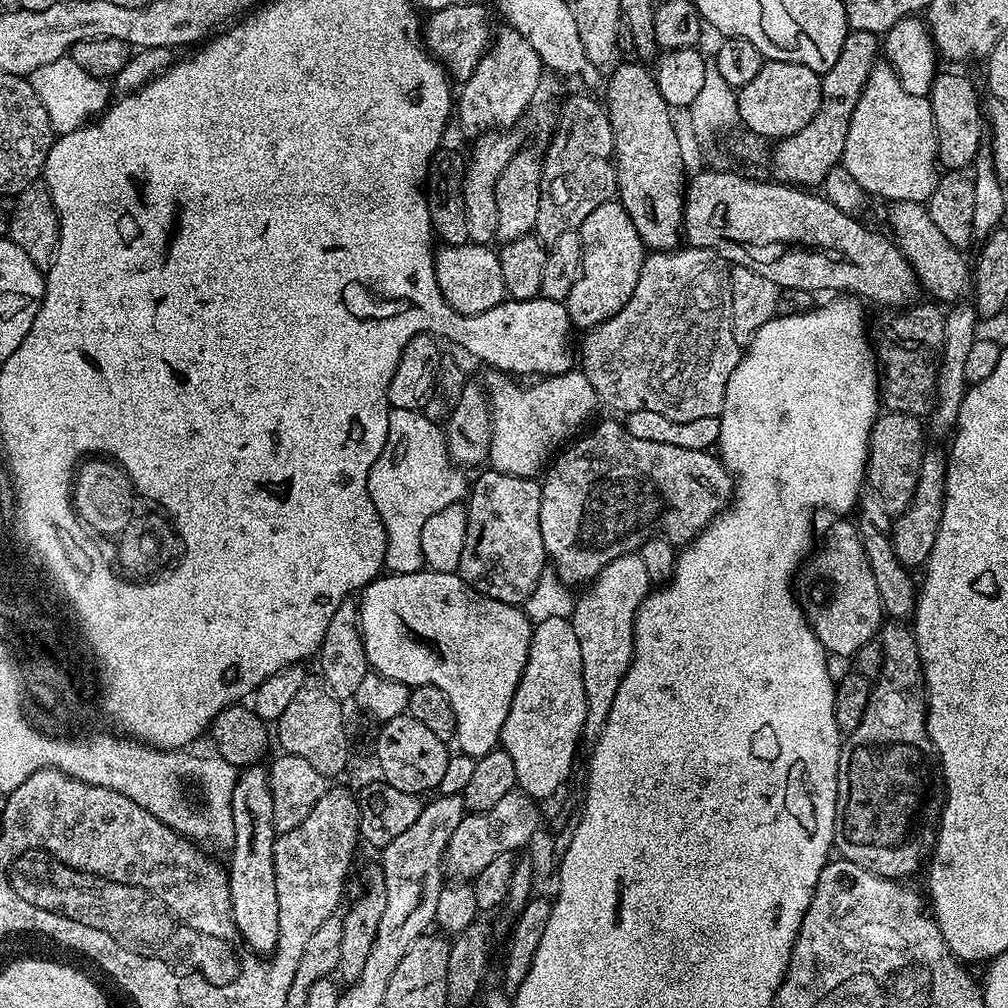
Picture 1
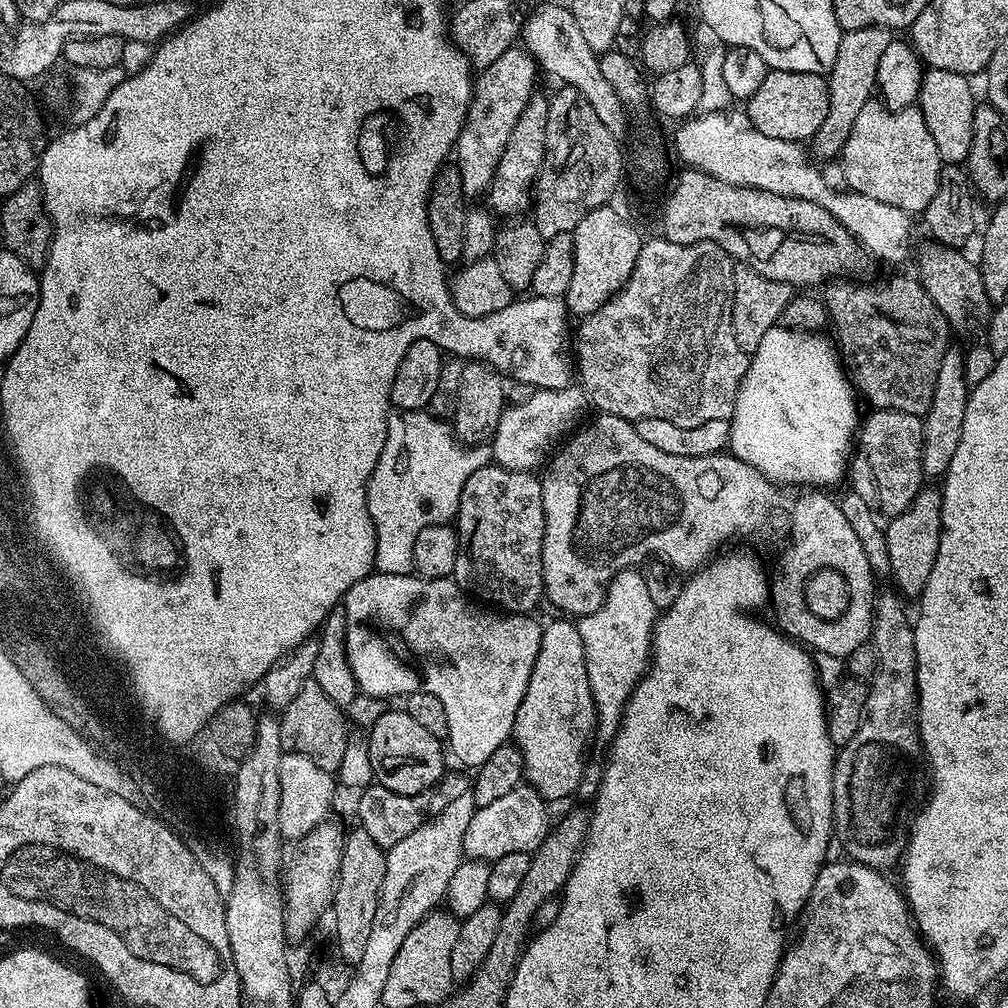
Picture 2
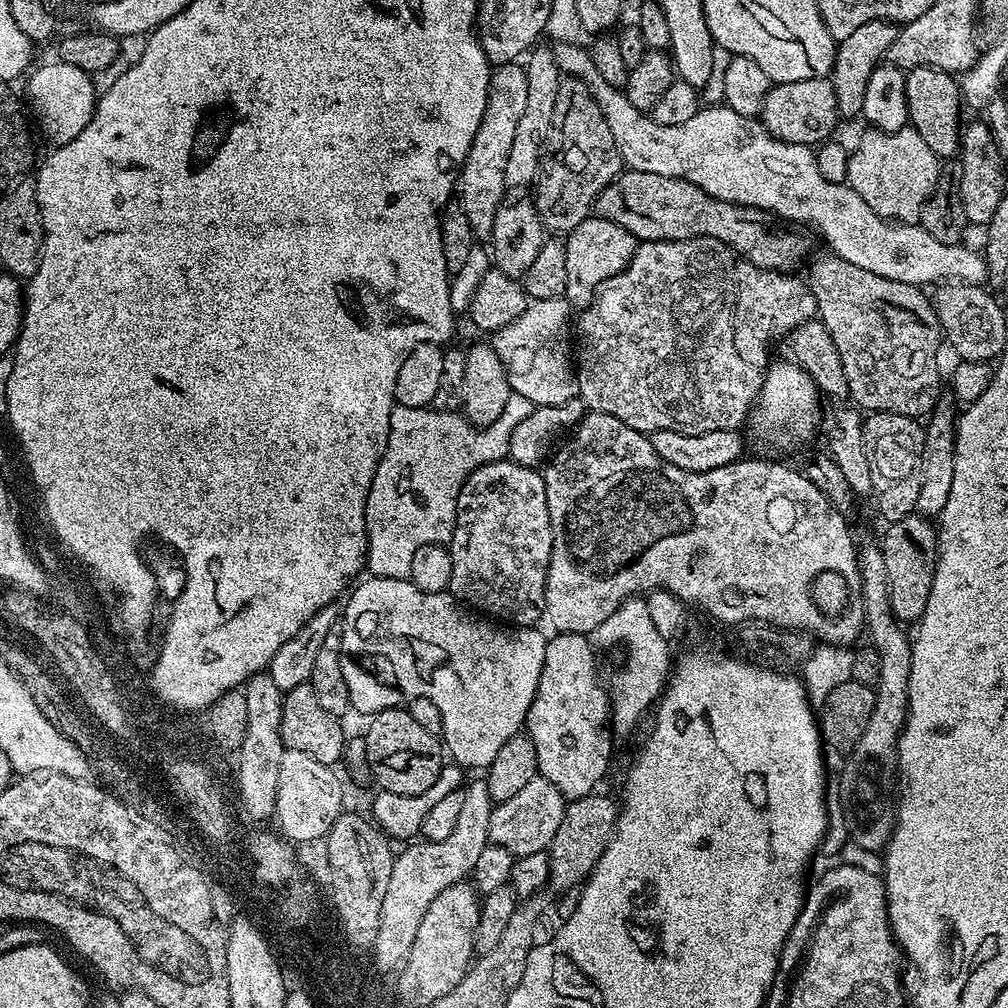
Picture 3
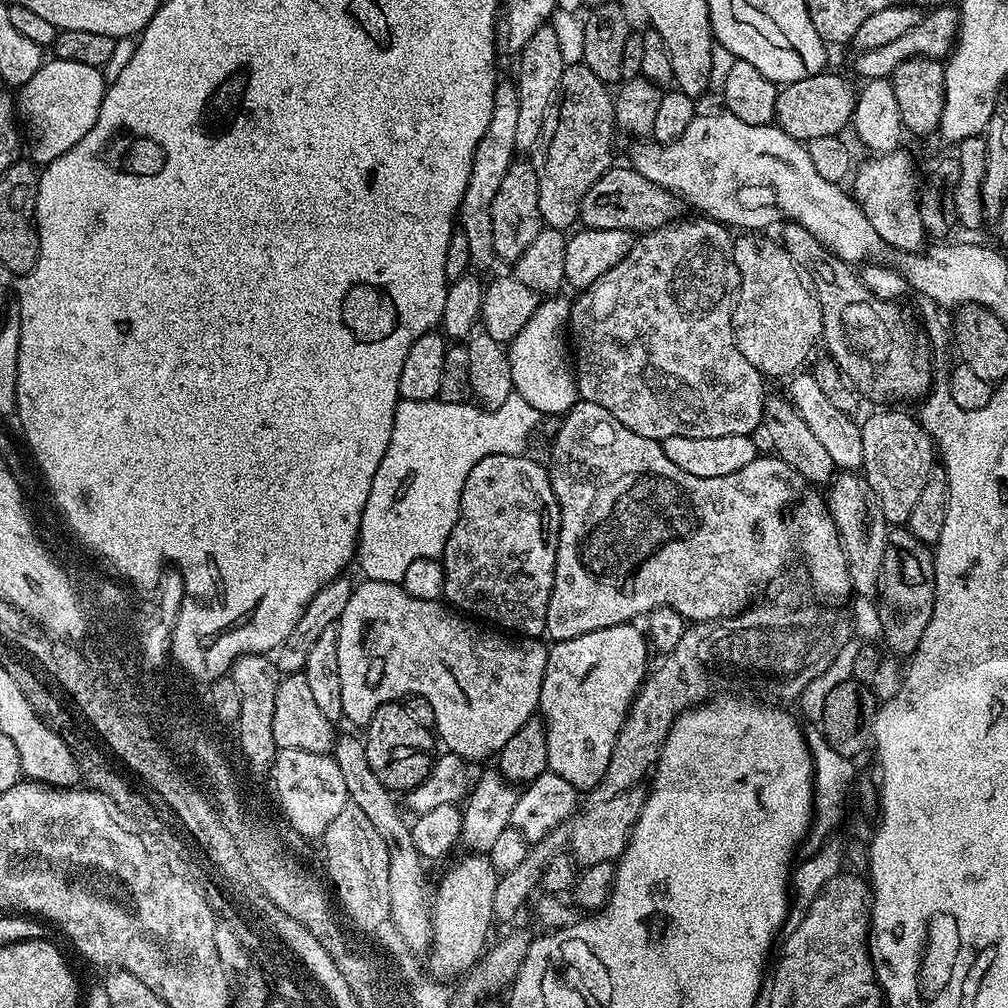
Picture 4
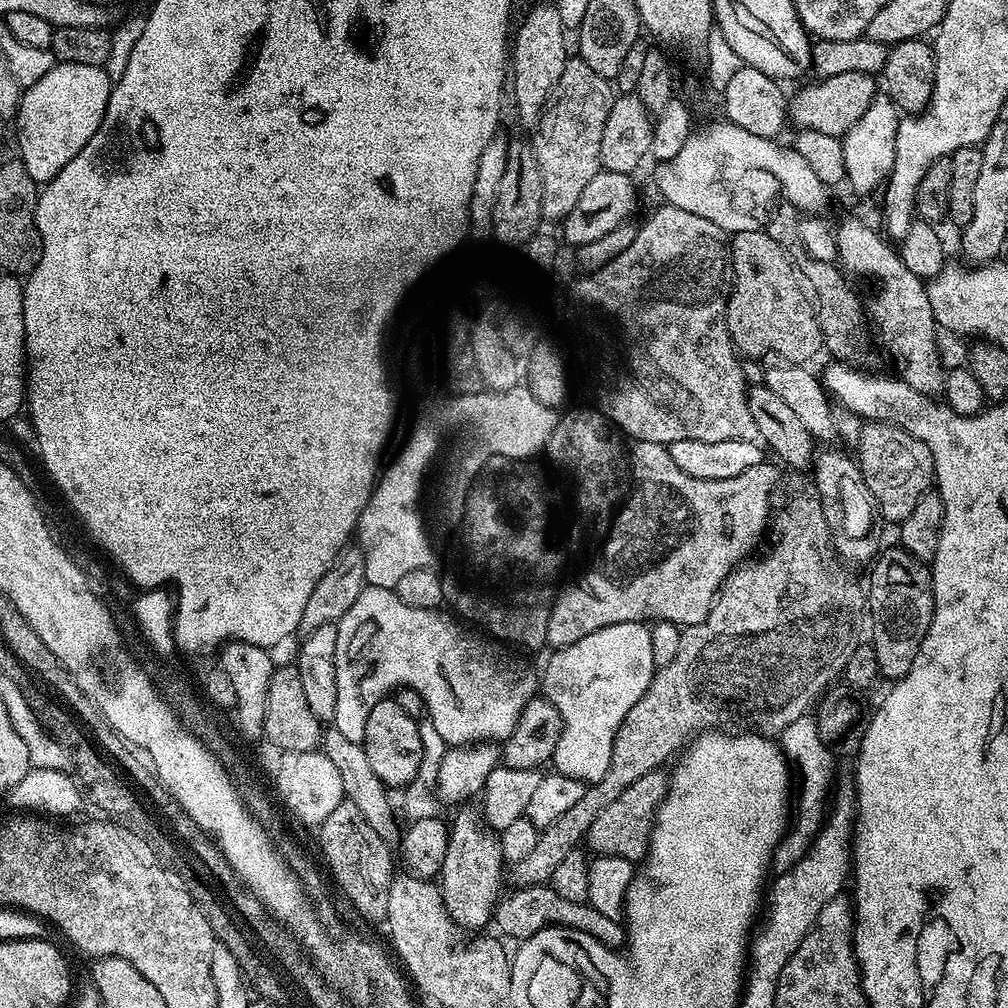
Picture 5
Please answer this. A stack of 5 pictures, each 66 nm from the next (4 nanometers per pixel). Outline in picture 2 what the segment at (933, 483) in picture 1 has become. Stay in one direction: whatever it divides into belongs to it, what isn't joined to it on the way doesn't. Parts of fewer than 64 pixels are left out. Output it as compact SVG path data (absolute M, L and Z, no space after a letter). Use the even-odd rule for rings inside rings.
M921 487L908 511L891 517L884 528L886 550L890 550L890 580L896 583L895 591L904 598L918 598L923 594L938 558L940 531L944 528L940 517L941 493L928 487Z

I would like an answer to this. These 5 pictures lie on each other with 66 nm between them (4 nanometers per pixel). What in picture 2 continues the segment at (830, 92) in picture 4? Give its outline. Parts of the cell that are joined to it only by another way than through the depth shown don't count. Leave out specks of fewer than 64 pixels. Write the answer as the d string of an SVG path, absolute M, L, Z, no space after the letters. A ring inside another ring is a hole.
M770 70L762 78L762 86L746 101L750 122L762 134L770 138L782 138L793 142L811 141L812 135L826 122L830 110L828 82L824 76L805 72L778 72Z

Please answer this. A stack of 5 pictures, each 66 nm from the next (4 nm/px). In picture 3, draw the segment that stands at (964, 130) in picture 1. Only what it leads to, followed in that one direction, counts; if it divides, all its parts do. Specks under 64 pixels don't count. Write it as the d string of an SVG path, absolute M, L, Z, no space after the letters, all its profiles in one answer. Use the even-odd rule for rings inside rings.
M919 64L906 72L906 98L908 99L908 124L922 134L926 146L941 158L952 158L960 151L962 119L962 93L957 77L930 66Z

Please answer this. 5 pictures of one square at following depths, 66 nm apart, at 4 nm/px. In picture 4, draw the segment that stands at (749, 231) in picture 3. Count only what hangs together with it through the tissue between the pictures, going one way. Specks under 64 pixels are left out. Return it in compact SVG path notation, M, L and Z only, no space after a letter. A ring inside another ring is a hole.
M613 166L586 190L586 198L582 198L579 223L585 228L594 230L626 230L633 234L653 232L667 224L675 224L685 215L685 201L676 193L650 182L642 174L638 174L631 166Z

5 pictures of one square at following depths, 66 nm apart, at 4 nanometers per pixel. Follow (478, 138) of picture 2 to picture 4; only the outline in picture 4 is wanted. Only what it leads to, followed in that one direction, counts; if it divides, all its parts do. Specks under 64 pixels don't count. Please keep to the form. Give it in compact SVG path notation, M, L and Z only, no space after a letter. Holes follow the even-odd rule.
M497 83L494 90L494 110L490 114L490 126L486 126L486 134L482 134L482 142L474 152L474 162L470 168L470 182L466 186L466 194L462 194L458 213L459 231L466 234L466 243L470 245L472 268L488 268L497 263L494 250L494 222L492 207L494 194L498 194L498 186L502 186L502 178L506 178L506 170L514 162L518 149L514 138L518 127L518 90L515 83Z

